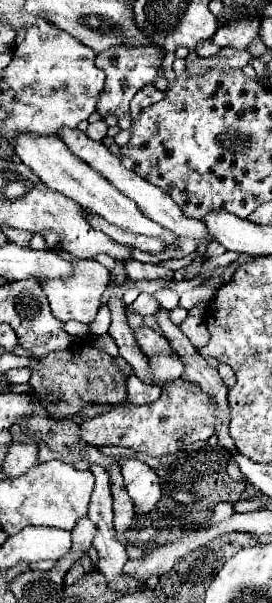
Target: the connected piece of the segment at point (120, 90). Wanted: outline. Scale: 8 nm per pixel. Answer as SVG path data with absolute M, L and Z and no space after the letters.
M113 46L111 50L97 54L95 64L105 72L105 88L97 102L97 112L101 118L115 116L121 118L129 112L129 102L133 96L147 84L153 84L159 76L163 76L163 58L165 52L159 52L159 48L131 48L131 46Z

